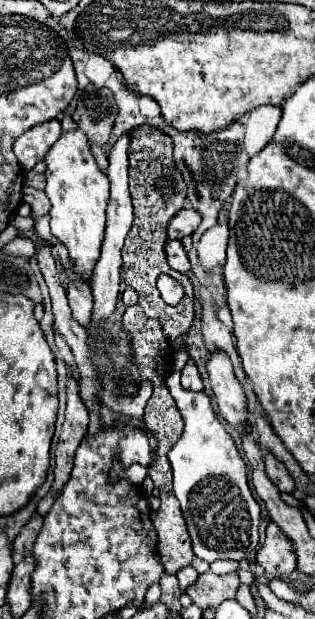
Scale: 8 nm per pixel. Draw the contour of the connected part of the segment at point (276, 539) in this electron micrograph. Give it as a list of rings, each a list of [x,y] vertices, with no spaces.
[[[268,520],[266,540],[256,552],[256,562],[272,576],[286,576],[296,568],[294,544],[272,520]]]

